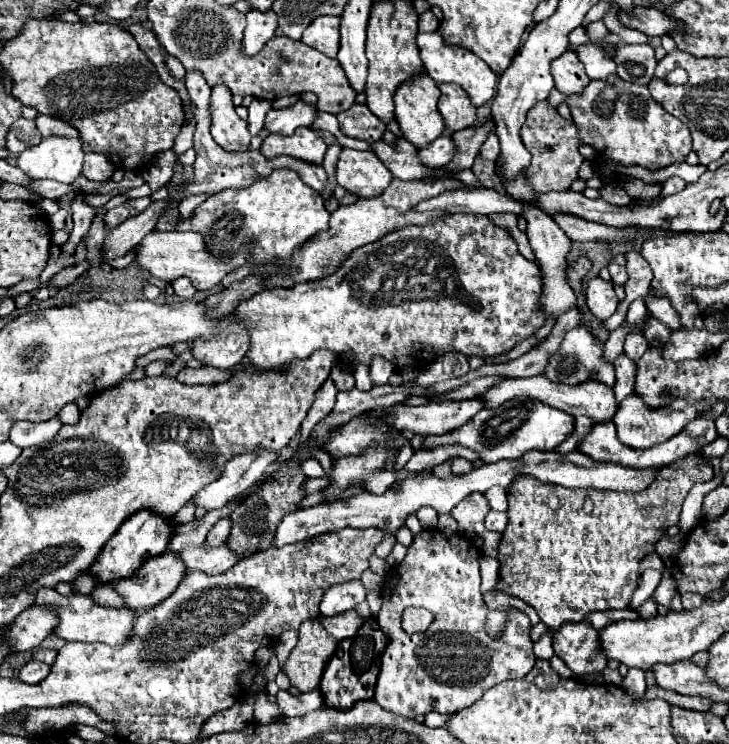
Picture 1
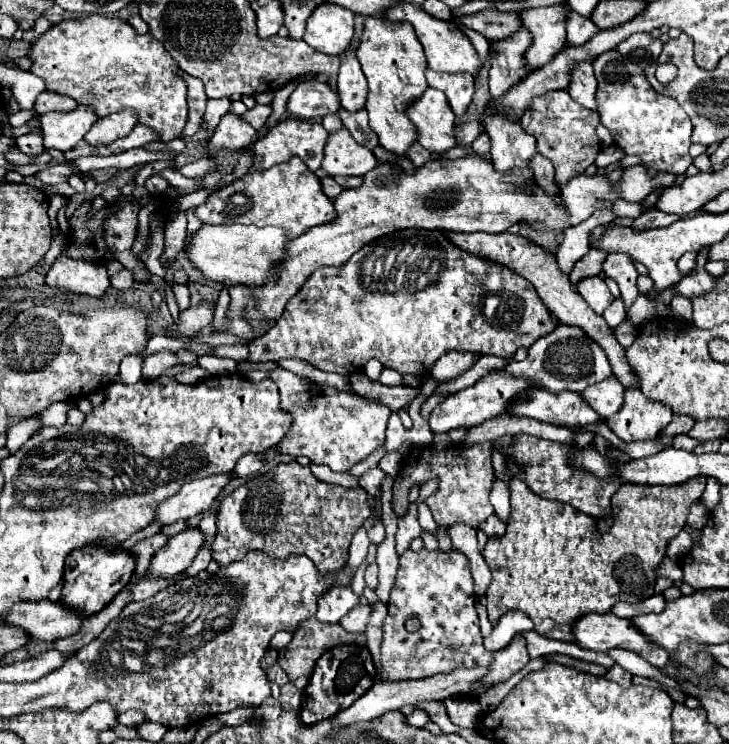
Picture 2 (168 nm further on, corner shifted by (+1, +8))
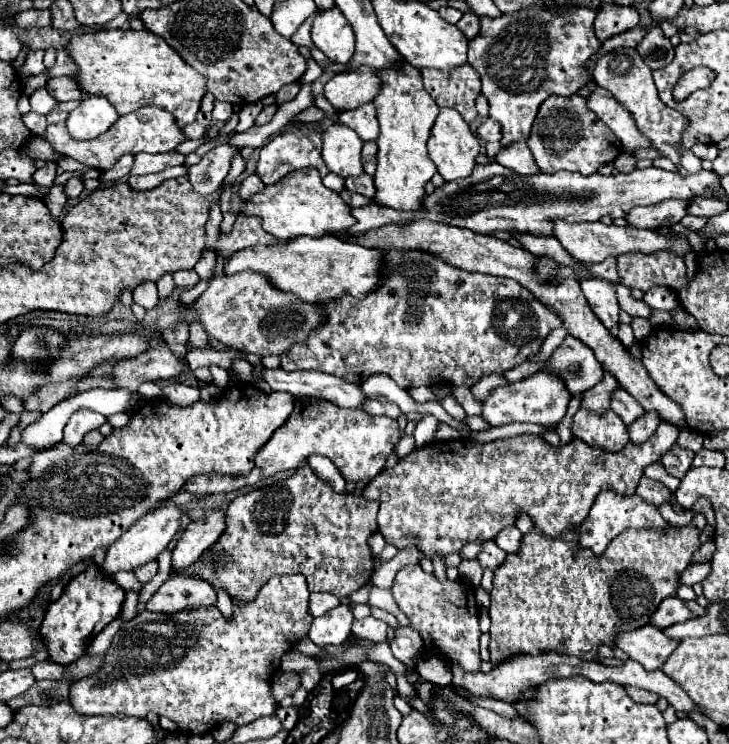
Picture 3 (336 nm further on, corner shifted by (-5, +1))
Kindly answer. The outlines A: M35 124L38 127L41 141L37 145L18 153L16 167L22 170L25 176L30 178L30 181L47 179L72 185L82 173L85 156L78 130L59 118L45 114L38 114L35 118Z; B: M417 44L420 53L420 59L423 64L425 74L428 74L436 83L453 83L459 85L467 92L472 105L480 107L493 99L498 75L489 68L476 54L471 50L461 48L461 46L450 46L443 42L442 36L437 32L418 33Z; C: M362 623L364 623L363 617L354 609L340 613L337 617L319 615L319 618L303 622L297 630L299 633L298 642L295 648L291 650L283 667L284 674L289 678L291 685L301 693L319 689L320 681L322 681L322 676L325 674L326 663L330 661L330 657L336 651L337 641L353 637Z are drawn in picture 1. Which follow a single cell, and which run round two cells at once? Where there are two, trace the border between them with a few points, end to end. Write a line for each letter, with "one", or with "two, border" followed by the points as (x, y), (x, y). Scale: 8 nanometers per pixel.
A: two, border (41, 137), (47, 137), (51, 134), (59, 134), (62, 137), (78, 137)
B: one
C: two, border (319, 618), (321, 626), (337, 640)

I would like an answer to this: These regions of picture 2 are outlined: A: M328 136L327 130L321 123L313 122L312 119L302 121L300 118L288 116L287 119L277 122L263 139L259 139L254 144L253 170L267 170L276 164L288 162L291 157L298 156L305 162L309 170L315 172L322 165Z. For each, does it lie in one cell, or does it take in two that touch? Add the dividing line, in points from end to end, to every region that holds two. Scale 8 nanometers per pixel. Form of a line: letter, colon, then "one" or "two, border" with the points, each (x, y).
A: one

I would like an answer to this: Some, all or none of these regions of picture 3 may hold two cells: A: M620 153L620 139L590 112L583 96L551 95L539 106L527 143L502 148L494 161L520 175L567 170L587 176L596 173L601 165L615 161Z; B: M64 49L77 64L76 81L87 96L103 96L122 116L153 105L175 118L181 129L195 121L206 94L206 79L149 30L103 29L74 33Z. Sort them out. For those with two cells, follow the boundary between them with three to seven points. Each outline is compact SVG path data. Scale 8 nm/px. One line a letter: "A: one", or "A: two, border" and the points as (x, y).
A: two, border (526, 143), (532, 157), (540, 171)
B: one

